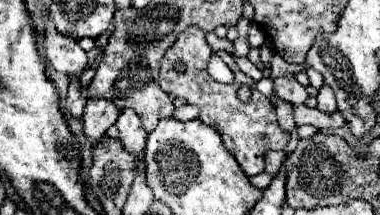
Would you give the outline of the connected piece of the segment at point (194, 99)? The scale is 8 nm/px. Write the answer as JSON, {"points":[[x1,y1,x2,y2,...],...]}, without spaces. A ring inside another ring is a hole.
{"points":[[188,27,186,31,182,31,178,35,178,39,174,41,174,45,166,51,166,55,162,57,160,63,160,87,166,93,176,93,178,97,186,99,190,105,196,105,200,109,198,119,210,127,214,127,220,137,224,147,236,157,238,165,242,167,242,171,252,177,264,171,264,153,268,149,286,149,290,135,280,127,278,117,276,117,276,109,274,105,256,89,256,81,252,77,248,77,246,73,242,73,234,61,232,55,224,53,228,59,226,63,232,67,234,71,234,83,230,85,222,85,218,81,214,81,208,71,208,59,212,55,210,45,206,43,204,31,198,27],[176,63,184,63,186,71,176,71,174,65],[240,85,250,85,252,87,252,101,250,103,242,103,238,99,238,87]]}

